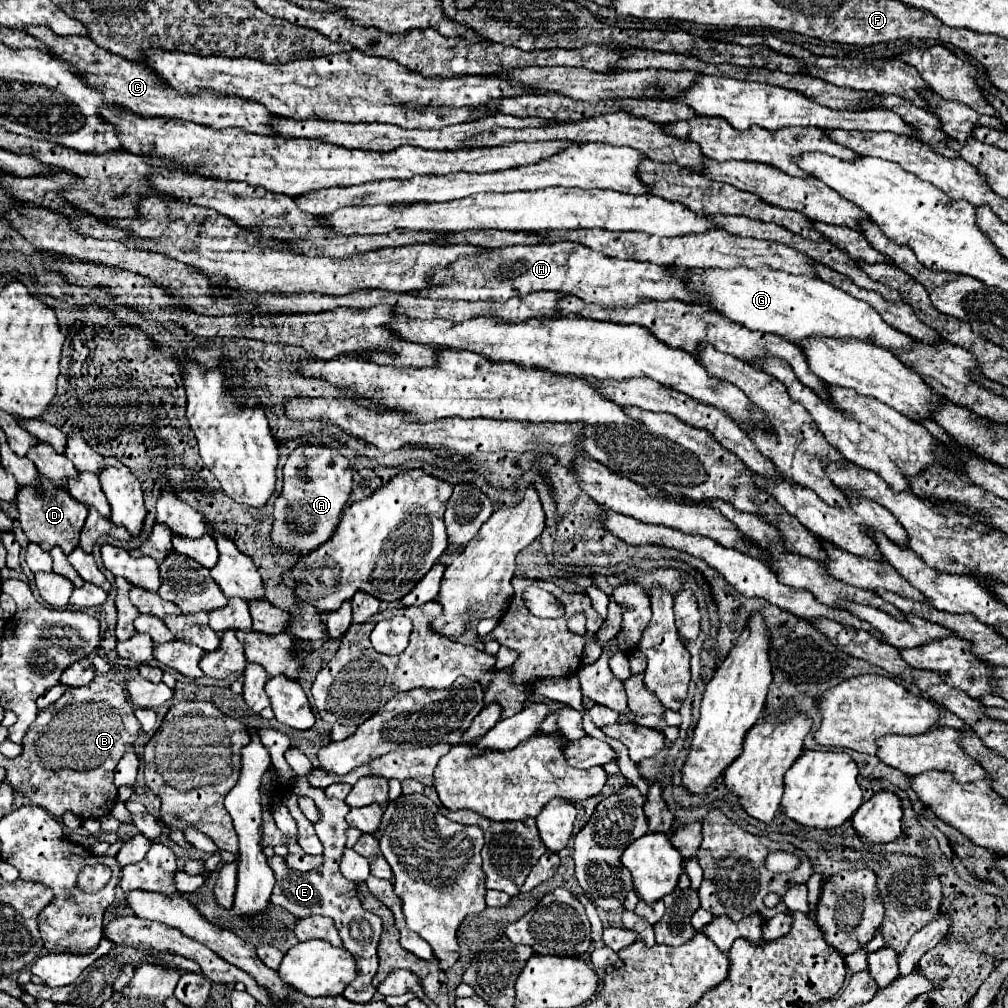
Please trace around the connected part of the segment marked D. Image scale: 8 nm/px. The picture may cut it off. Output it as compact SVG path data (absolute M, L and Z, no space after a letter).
M40 474L40 490L36 486L20 486L16 496L18 520L30 542L40 544L44 550L60 546L64 554L70 554L78 546L80 530L88 516L88 508L70 496L68 488L60 488Z

